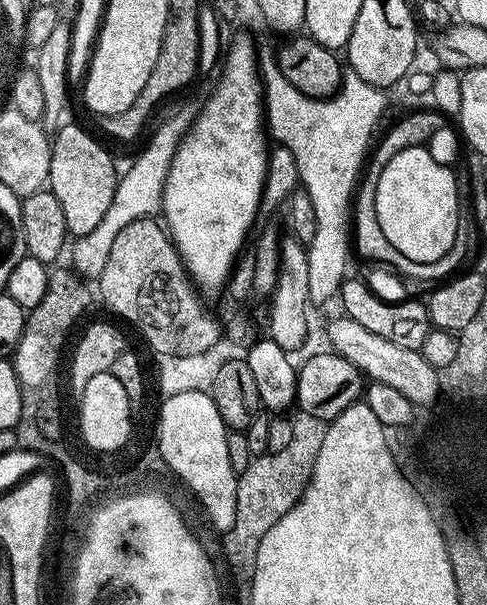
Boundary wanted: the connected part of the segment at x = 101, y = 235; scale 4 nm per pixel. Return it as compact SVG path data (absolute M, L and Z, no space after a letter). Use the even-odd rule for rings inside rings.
M180 111L172 115L152 135L152 140L140 151L140 156L128 167L128 172L121 174L116 180L116 192L110 209L106 209L106 217L93 231L79 236L71 244L71 266L77 275L85 281L99 280L102 269L106 269L106 261L110 261L110 249L114 245L114 237L130 225L130 221L151 219L161 214L164 206L164 183L168 180L168 166L176 152L176 146L194 122L193 112Z

